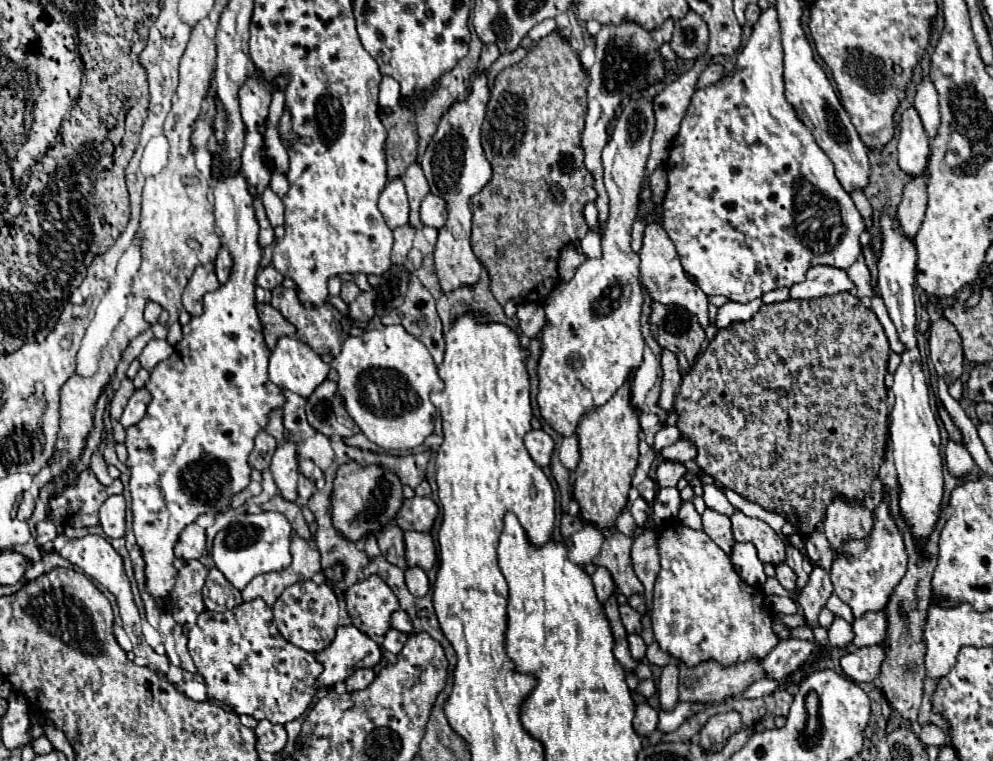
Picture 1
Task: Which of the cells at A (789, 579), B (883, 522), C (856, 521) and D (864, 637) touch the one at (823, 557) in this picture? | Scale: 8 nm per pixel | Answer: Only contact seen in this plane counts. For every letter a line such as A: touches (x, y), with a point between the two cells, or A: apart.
A: apart
B: touches (832, 561)
C: touches (826, 538)
D: apart

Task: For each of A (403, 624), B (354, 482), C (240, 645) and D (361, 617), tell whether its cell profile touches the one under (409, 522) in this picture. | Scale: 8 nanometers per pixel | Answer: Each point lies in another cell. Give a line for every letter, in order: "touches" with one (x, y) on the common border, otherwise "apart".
A: apart
B: touches (399, 510)
C: apart
D: apart

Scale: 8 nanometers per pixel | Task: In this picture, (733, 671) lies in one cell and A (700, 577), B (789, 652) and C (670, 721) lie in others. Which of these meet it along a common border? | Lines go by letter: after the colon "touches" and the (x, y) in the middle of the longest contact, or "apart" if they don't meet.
A: touches (719, 662)
B: touches (763, 668)
C: touches (693, 703)

